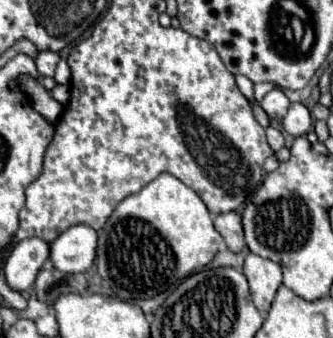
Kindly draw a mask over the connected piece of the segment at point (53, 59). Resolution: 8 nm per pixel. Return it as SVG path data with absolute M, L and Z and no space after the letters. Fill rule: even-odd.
M41 51L35 59L35 65L39 69L39 73L45 77L53 77L55 75L55 67L59 63L59 53L53 53L53 51Z

